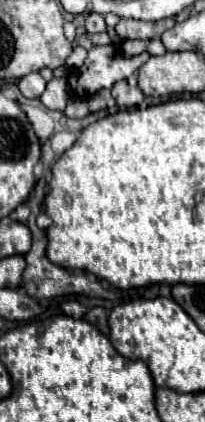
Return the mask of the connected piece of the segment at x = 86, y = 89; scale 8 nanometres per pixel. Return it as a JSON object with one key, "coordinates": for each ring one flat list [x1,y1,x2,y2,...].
{"coordinates":[[117,45,93,47,89,51,85,63,79,69,69,71,67,83,73,91,73,95,77,95,81,99,89,99,99,89,113,87,117,81,127,79,147,59,149,59,147,51,141,57,127,59,121,55]]}

